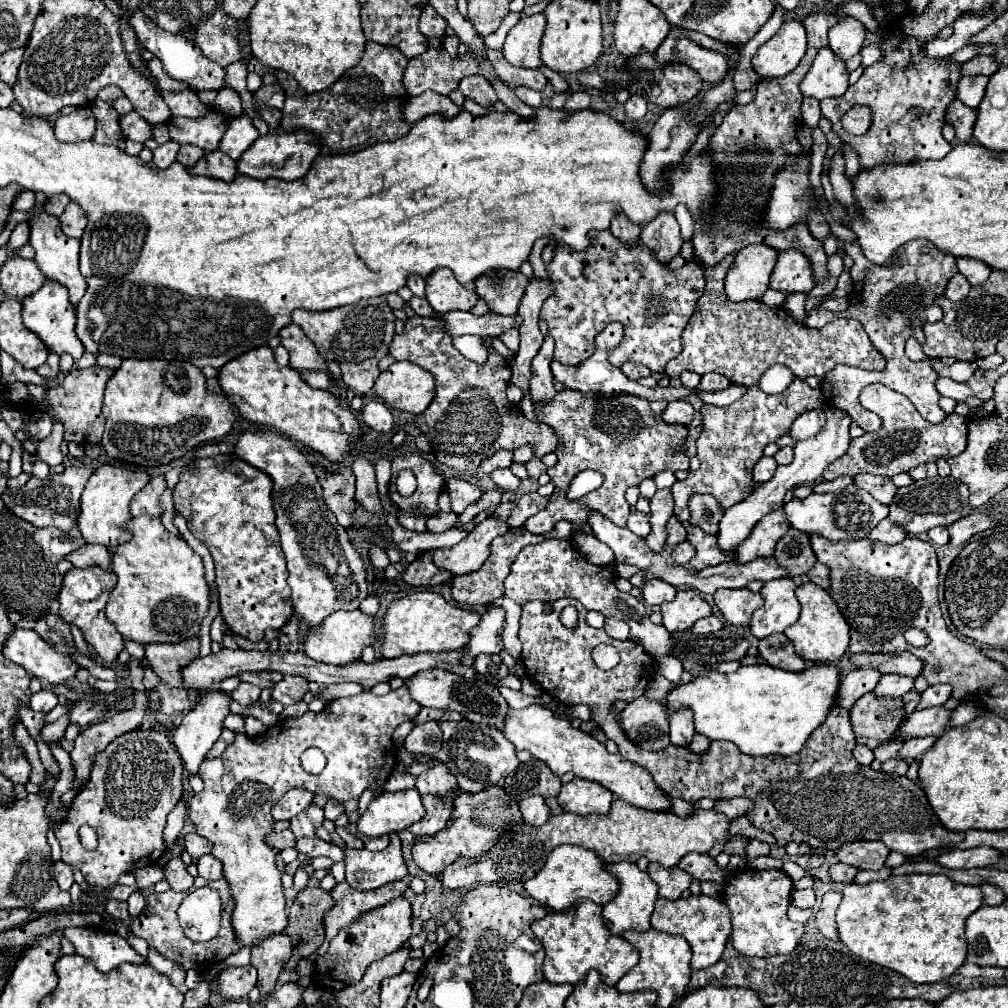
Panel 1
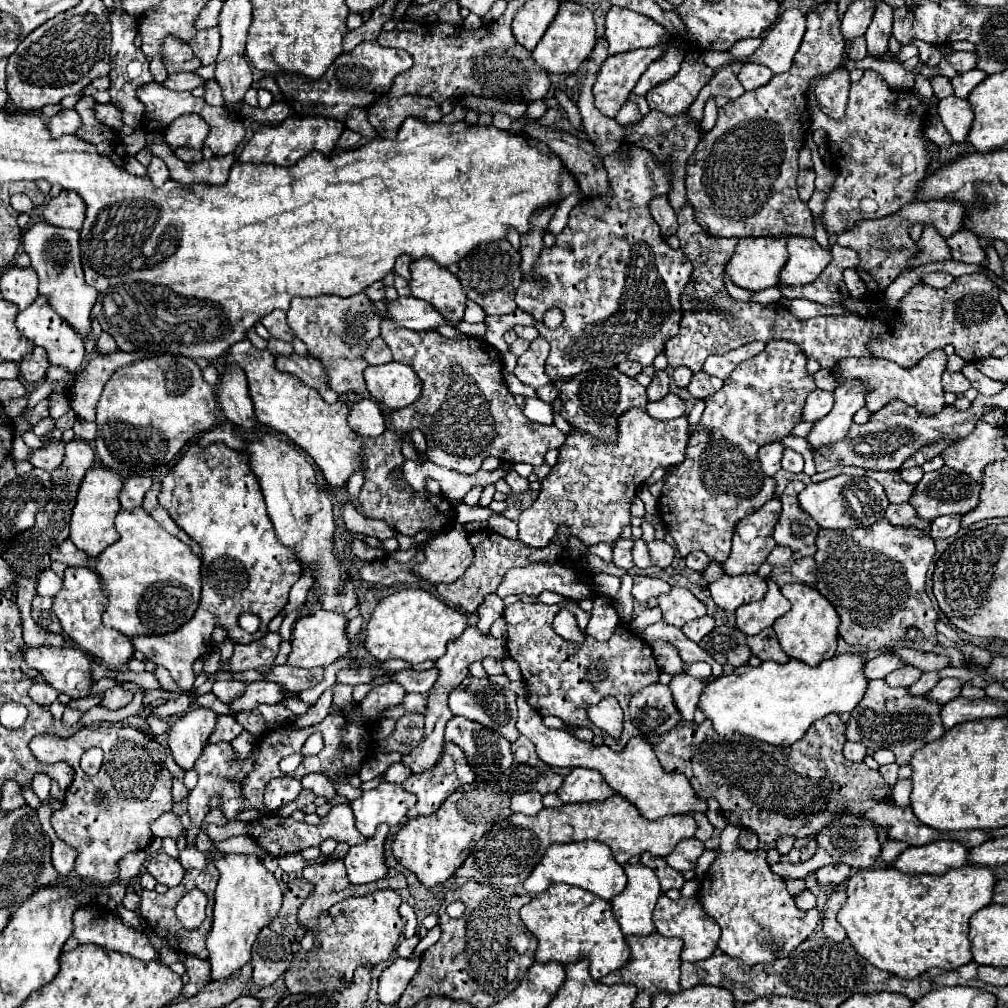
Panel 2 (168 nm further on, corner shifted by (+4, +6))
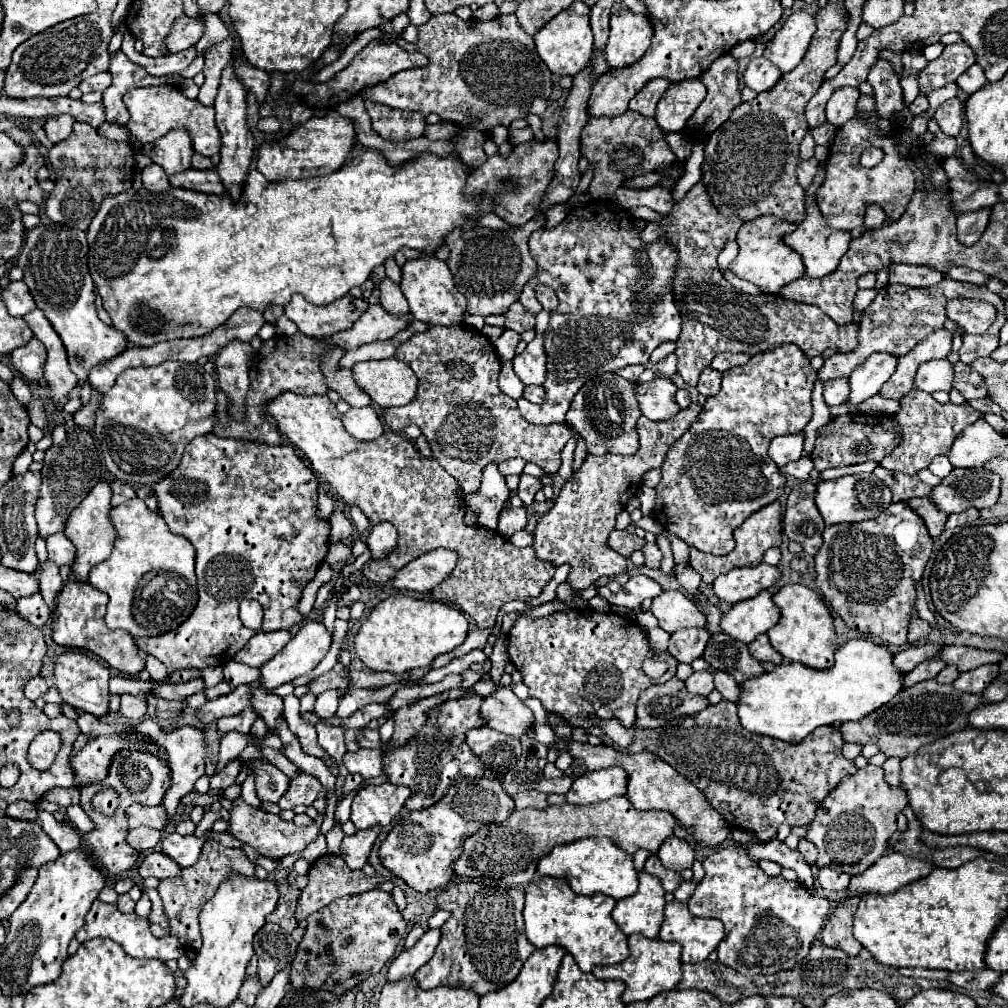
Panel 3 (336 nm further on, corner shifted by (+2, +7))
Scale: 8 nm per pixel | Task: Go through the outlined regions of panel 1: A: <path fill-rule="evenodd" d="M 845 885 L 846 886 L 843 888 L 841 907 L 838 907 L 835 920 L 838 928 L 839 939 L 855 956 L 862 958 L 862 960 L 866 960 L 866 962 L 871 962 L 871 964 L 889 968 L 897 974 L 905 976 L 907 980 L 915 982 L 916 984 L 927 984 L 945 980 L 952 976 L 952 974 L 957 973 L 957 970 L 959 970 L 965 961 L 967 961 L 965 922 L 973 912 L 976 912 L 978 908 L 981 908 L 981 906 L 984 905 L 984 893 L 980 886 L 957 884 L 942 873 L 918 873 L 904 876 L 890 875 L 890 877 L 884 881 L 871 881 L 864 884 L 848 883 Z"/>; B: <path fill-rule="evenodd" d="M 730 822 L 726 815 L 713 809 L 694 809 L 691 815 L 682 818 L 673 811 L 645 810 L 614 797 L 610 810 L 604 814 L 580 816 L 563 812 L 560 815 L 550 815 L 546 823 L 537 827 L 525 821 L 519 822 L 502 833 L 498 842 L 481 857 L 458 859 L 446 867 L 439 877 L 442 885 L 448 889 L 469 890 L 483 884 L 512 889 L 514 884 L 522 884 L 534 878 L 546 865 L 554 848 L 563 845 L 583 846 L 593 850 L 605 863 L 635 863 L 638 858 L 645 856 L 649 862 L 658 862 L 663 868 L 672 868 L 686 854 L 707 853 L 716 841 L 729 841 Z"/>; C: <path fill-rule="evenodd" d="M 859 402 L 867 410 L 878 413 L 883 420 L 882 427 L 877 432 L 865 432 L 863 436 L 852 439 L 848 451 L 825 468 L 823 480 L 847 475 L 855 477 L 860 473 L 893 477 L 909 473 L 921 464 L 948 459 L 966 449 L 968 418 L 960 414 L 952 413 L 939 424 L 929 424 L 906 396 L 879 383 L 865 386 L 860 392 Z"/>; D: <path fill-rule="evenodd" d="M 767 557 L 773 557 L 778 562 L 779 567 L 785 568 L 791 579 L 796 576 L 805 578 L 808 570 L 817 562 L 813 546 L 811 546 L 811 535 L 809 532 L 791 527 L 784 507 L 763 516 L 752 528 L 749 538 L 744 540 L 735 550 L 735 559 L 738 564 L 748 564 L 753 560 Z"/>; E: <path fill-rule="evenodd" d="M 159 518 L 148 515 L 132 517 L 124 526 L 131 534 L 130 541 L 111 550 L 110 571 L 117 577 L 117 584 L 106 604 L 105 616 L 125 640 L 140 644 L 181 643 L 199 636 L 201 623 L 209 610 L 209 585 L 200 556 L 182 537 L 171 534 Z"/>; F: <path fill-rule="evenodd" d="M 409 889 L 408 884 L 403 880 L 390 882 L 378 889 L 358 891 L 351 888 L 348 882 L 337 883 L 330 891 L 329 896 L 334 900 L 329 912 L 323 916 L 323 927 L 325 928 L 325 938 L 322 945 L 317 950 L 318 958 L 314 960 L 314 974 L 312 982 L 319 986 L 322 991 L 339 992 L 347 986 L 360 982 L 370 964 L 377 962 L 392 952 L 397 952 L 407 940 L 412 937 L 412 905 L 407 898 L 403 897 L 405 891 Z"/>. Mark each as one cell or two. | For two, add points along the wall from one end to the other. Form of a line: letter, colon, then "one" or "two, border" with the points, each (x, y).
A: one
B: one
C: one
D: two, border (791, 527), (775, 543), (773, 556)
E: one
F: two, border (402, 897), (396, 896), (359, 915), (342, 927), (329, 940), (327, 949), (318, 955)

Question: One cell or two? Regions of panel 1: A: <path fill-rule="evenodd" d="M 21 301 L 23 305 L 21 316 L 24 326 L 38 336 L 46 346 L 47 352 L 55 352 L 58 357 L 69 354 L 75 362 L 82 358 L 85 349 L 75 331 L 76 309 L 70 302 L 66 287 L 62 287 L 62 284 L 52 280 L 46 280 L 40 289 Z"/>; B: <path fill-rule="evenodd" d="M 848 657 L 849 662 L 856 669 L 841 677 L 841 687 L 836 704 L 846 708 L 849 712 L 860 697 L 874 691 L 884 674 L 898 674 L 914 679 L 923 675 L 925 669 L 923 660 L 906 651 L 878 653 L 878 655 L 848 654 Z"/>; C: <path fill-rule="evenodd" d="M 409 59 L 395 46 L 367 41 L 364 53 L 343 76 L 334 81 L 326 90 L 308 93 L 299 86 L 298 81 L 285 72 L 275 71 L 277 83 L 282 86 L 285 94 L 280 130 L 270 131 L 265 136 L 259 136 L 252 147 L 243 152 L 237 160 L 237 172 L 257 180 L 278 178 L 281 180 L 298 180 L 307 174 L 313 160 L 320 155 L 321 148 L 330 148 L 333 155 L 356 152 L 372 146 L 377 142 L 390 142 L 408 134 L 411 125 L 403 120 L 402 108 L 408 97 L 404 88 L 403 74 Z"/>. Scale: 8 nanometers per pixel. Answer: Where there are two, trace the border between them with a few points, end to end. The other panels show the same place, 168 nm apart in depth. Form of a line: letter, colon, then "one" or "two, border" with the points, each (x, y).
A: one
B: two, border (856, 668), (876, 667), (883, 674)
C: two, border (279, 130), (294, 131), (298, 128), (308, 129), (318, 139), (321, 147)

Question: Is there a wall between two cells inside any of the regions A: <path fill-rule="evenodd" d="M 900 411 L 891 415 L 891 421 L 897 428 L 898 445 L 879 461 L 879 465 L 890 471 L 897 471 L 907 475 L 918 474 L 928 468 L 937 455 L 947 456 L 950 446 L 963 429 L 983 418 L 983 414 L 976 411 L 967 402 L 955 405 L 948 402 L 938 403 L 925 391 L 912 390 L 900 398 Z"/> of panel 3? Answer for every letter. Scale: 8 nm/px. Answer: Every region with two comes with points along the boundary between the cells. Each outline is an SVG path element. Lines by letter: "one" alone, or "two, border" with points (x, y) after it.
A: one

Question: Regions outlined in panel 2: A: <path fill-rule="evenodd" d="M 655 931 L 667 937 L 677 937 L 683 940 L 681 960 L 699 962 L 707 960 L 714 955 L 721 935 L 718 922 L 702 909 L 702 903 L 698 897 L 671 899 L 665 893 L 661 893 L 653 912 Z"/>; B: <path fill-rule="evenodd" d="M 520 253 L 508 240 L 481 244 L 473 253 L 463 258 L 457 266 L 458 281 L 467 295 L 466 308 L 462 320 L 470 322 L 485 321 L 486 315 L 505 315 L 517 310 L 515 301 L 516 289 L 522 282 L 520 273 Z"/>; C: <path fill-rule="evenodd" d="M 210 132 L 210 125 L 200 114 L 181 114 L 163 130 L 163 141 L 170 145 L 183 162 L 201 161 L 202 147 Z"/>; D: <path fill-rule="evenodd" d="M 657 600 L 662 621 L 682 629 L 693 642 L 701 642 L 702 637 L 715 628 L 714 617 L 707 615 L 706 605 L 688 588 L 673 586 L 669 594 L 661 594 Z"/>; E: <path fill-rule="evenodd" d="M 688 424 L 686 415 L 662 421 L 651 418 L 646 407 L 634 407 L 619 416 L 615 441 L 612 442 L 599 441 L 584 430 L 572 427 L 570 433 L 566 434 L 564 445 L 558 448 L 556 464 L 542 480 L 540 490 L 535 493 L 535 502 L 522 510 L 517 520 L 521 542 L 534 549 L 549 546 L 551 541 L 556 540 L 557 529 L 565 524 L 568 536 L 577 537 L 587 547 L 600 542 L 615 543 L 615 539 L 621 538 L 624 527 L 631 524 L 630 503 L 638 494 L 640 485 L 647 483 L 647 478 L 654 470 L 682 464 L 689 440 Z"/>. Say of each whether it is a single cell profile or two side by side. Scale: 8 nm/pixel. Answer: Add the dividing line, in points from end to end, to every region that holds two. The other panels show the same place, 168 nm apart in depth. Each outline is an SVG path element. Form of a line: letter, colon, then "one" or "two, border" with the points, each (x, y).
A: one
B: two, border (467, 299), (475, 301), (487, 314)
C: two, border (173, 151), (180, 145), (201, 151)
D: two, border (706, 615), (687, 621), (680, 628)
E: one

